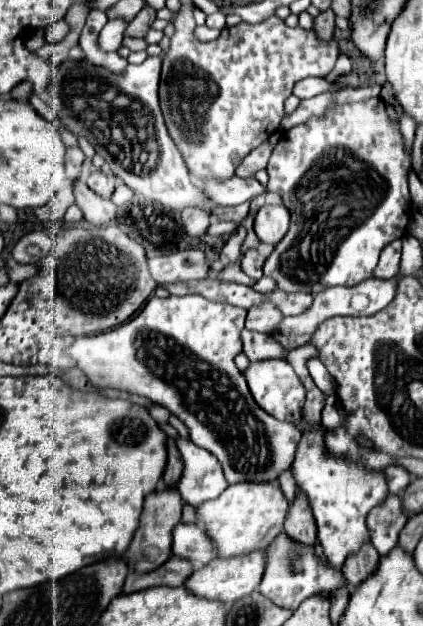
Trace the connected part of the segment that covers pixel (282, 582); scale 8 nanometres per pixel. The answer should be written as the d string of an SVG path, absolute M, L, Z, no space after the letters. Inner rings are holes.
M280 534L276 542L268 546L266 554L268 554L268 566L266 566L266 578L262 578L260 592L270 596L270 600L282 608L296 610L302 600L318 594L320 590L334 590L334 586L342 582L340 572L322 566L316 560L314 550L298 550L298 546L294 546L294 542L286 538L286 534Z

